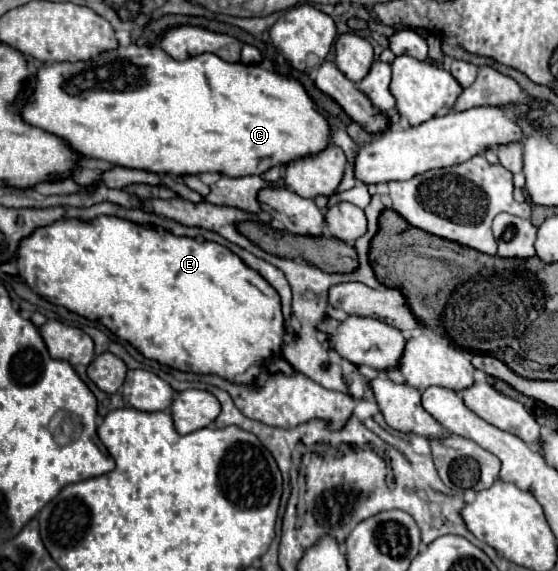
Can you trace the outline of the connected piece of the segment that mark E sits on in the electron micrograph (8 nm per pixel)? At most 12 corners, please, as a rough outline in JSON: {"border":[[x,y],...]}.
{"border":[[119,217],[23,239],[31,291],[147,359],[251,385],[279,293]]}

